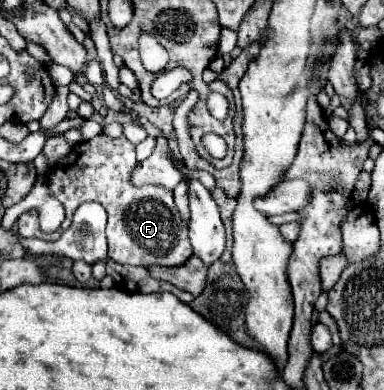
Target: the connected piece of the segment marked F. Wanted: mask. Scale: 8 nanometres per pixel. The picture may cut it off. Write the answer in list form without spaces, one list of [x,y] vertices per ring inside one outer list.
[[[98,134],[92,140],[76,144],[48,174],[46,182],[50,194],[64,204],[66,222],[62,222],[60,230],[54,234],[44,234],[38,228],[38,212],[30,210],[18,218],[18,234],[24,238],[42,238],[54,240],[60,238],[62,232],[70,226],[70,218],[74,210],[86,202],[96,200],[108,212],[108,258],[118,264],[134,264],[134,266],[180,266],[190,258],[192,246],[188,240],[188,226],[180,220],[180,214],[174,204],[174,194],[158,184],[134,186],[132,172],[136,168],[136,150],[134,144],[124,136],[110,138],[106,134]]]

